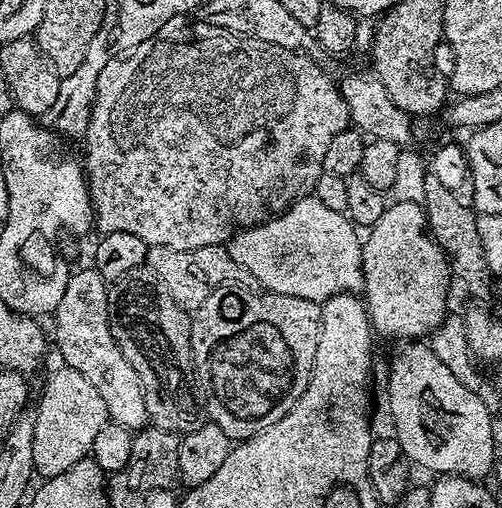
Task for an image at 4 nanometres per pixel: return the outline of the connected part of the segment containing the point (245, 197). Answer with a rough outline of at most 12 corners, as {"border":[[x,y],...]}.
{"border":[[176,18],[95,82],[103,233],[223,245],[351,115],[296,56]]}

